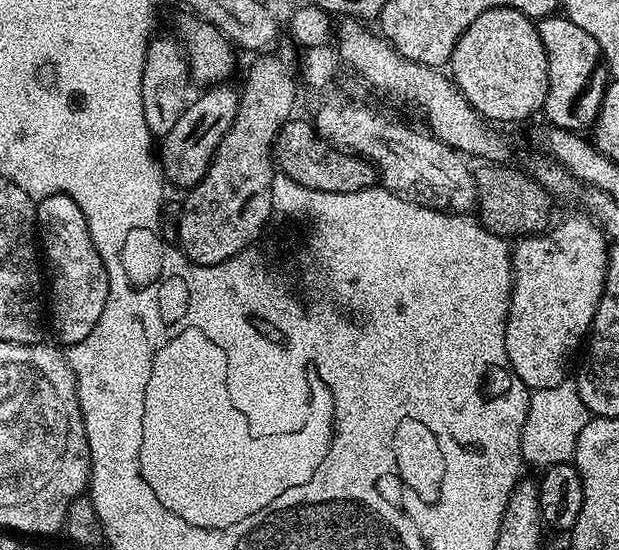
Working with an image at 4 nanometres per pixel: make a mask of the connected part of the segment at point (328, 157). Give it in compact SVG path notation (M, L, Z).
M299 117L285 121L276 135L274 163L279 174L306 185L306 189L318 189L322 193L358 193L367 187L377 186L378 172L368 160L350 151L339 151L331 147L316 133L315 126Z

